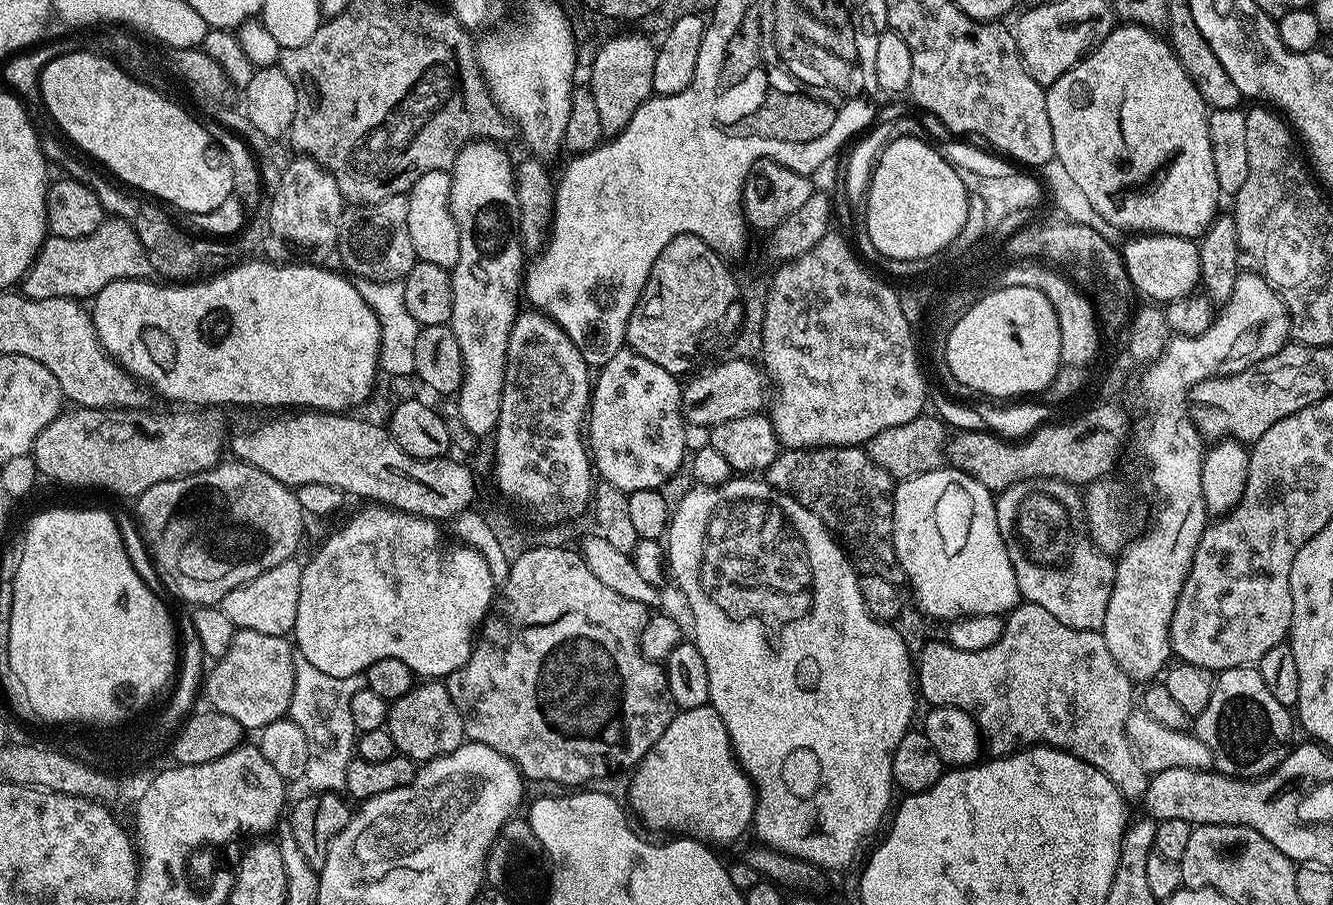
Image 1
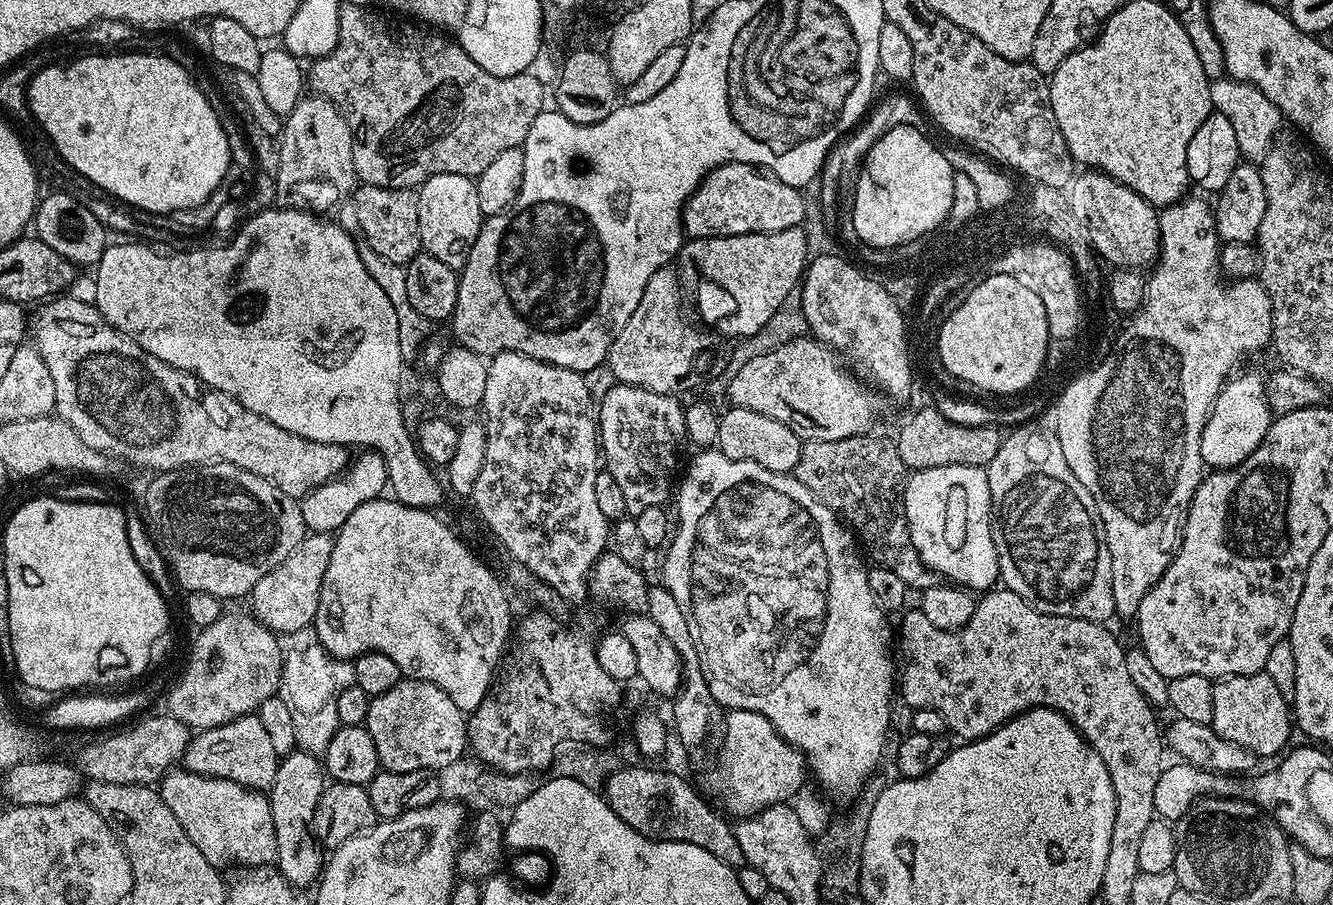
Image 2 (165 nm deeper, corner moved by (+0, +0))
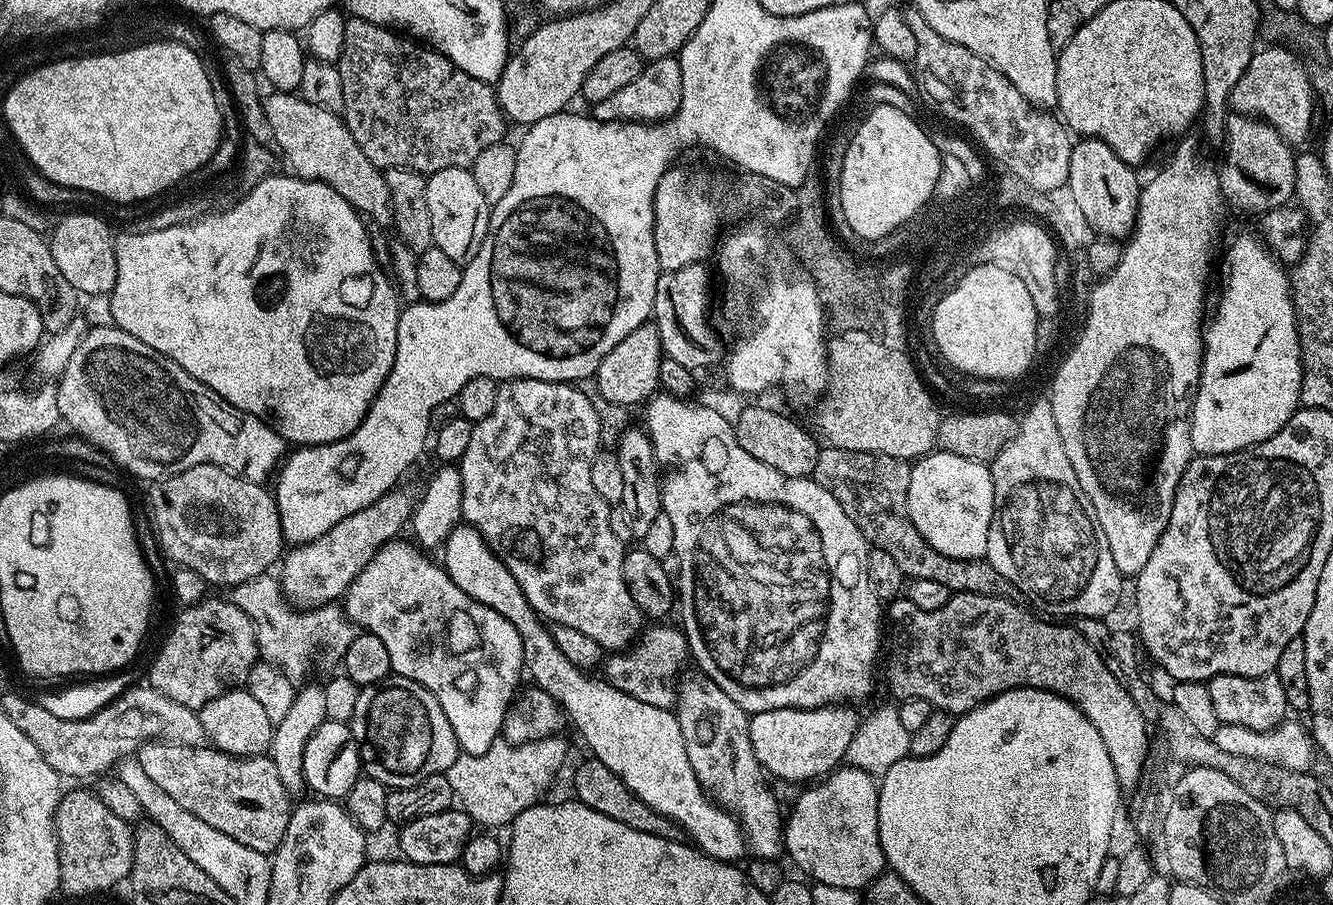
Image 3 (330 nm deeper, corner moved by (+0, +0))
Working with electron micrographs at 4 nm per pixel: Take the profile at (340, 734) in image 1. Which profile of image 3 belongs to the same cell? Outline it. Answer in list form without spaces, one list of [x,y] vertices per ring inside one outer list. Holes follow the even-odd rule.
[[[272,574],[255,576],[241,584],[231,585],[227,589],[226,599],[238,606],[246,618],[250,618],[256,631],[260,656],[283,670],[293,682],[305,679],[303,676],[311,670],[316,660],[316,648],[324,648],[326,659],[339,661],[346,654],[346,646],[350,646],[358,634],[356,625],[349,620],[339,603],[297,610],[284,599],[280,581]]]

